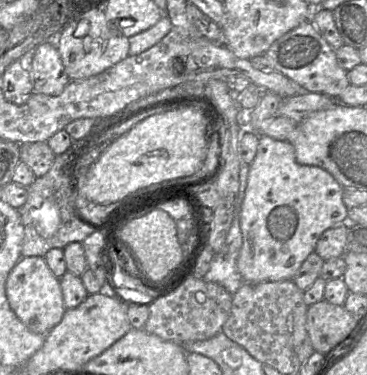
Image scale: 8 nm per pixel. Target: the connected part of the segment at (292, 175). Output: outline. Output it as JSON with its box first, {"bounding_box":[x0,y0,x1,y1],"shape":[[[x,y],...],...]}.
{"bounding_box":[237,135,348,283],"shape":[[[260,135],[256,156],[249,165],[245,196],[240,212],[243,244],[237,258],[237,270],[245,283],[292,280],[302,263],[315,251],[322,233],[342,223],[348,209],[342,199],[343,186],[325,169],[302,165],[296,160],[295,148],[289,141]]]}

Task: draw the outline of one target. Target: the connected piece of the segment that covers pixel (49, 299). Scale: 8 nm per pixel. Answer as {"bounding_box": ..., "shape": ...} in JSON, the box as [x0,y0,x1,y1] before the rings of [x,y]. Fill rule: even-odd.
{"bounding_box":[5,257,66,335],"shape":[[[21,257],[7,277],[5,290],[10,308],[31,332],[47,335],[62,320],[66,308],[59,279],[51,272],[44,257]]]}

